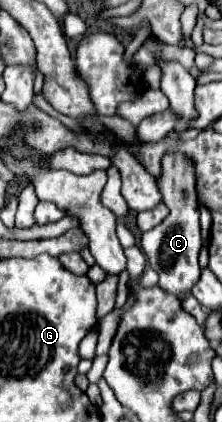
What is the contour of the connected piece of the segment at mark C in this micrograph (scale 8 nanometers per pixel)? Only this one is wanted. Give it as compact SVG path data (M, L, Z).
M167 154L163 158L163 174L157 180L163 202L171 210L169 216L149 232L143 232L141 248L149 260L151 268L157 268L159 288L167 294L183 300L201 276L197 256L201 250L201 228L199 228L199 202L195 192L195 174L193 164L183 154Z

